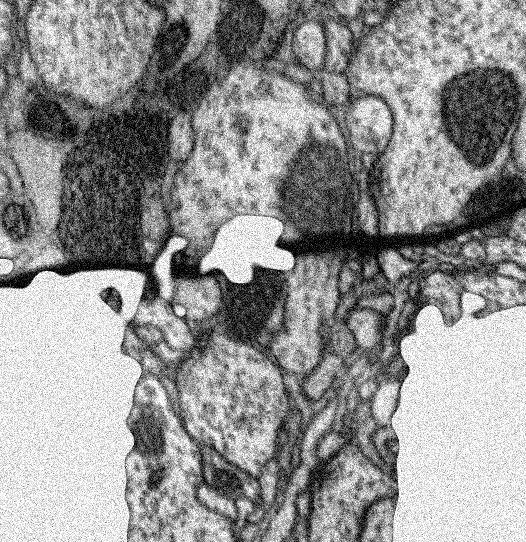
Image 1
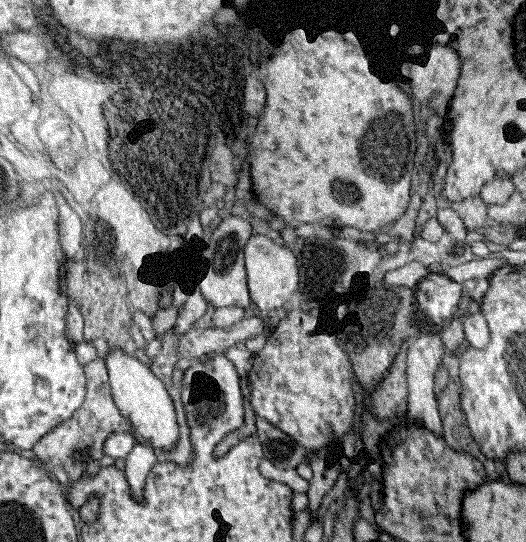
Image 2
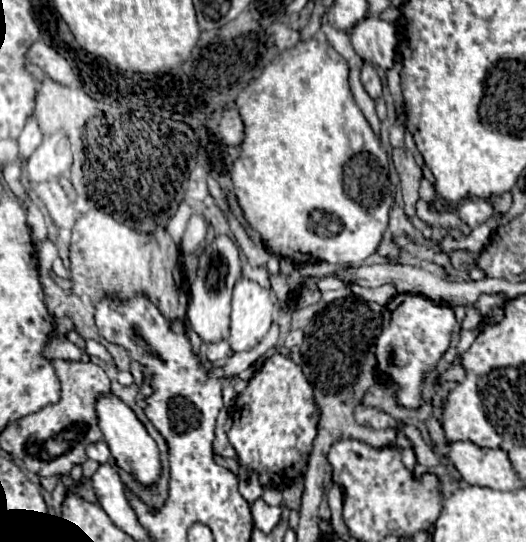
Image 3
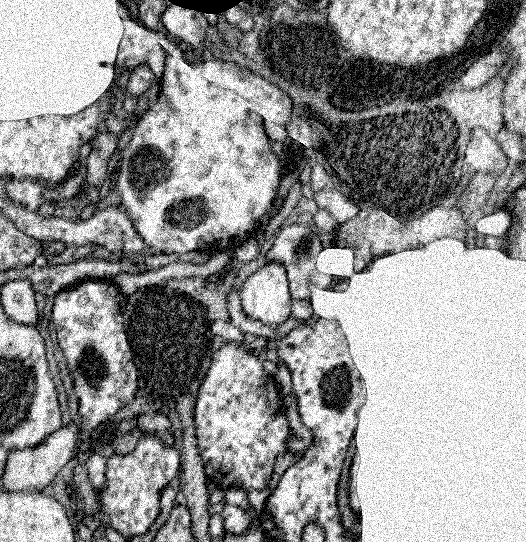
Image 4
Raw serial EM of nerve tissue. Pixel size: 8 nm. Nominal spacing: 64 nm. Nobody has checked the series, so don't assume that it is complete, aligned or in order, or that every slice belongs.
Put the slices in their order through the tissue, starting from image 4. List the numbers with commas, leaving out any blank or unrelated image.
4, 3, 2, 1

